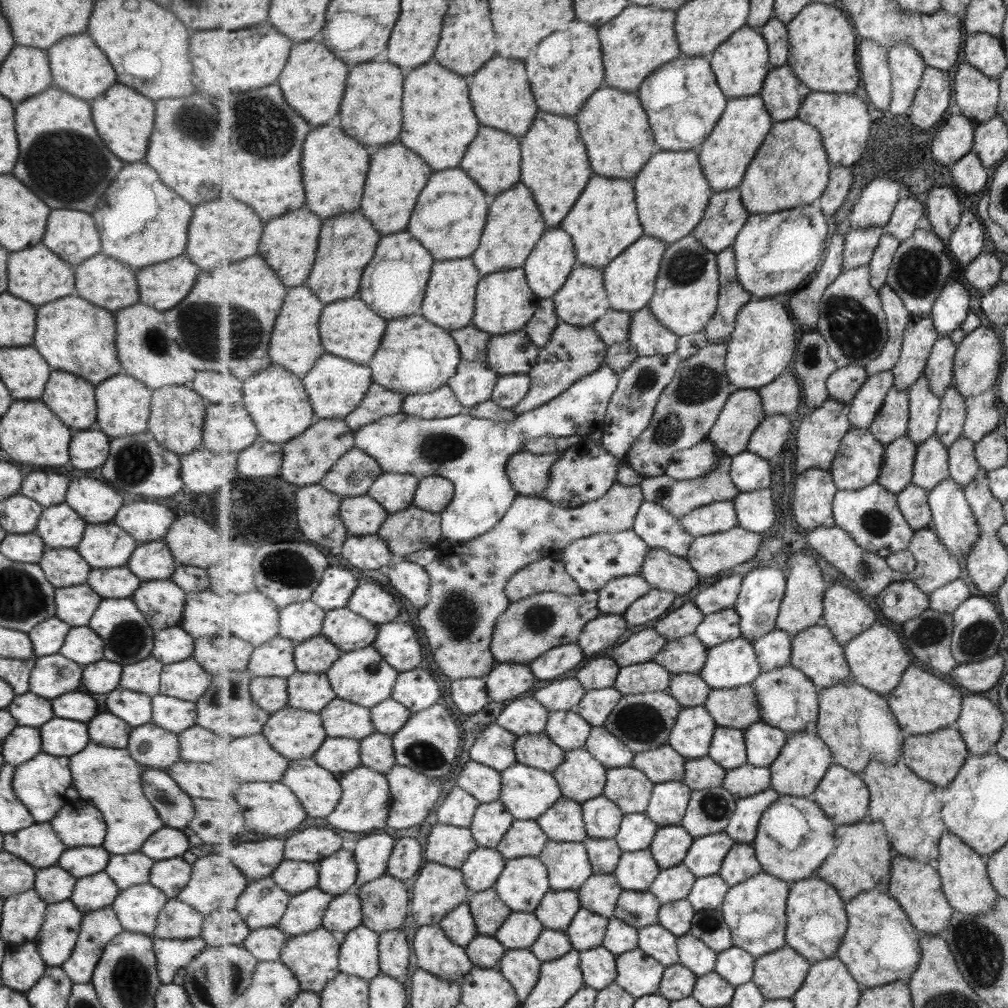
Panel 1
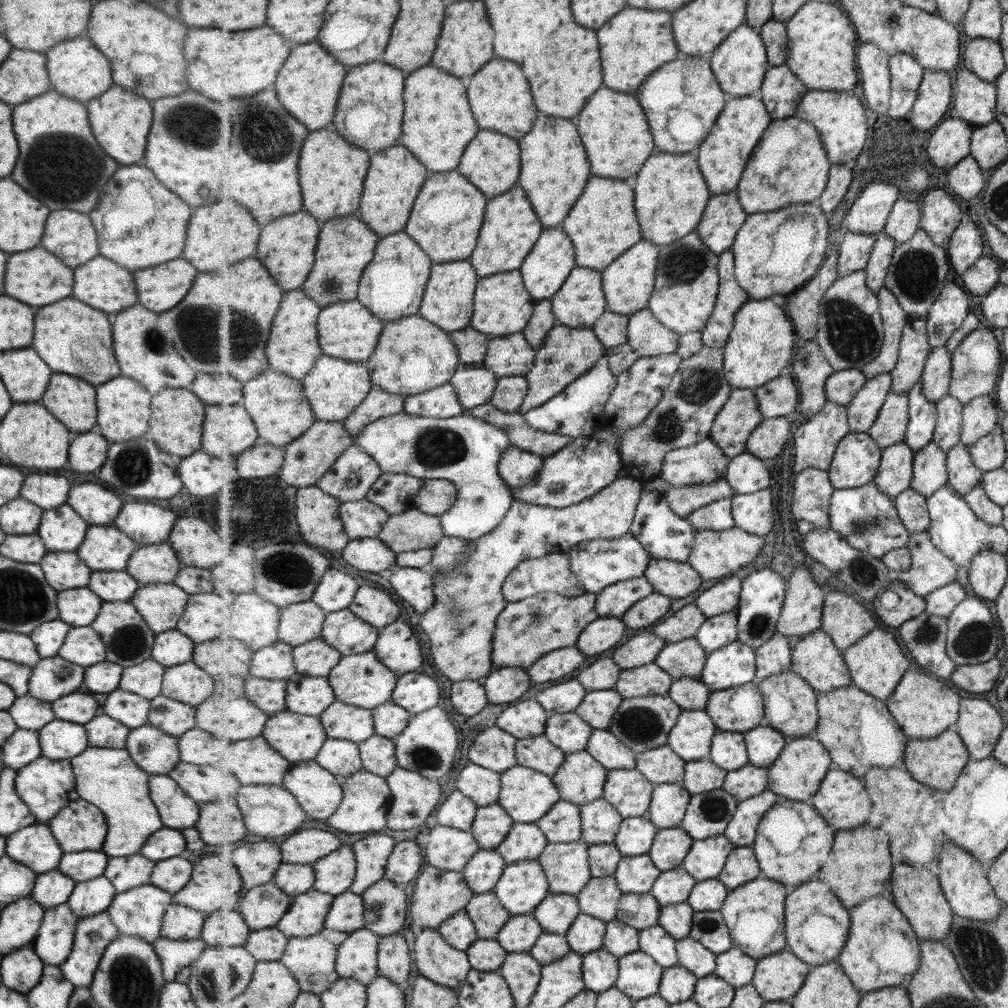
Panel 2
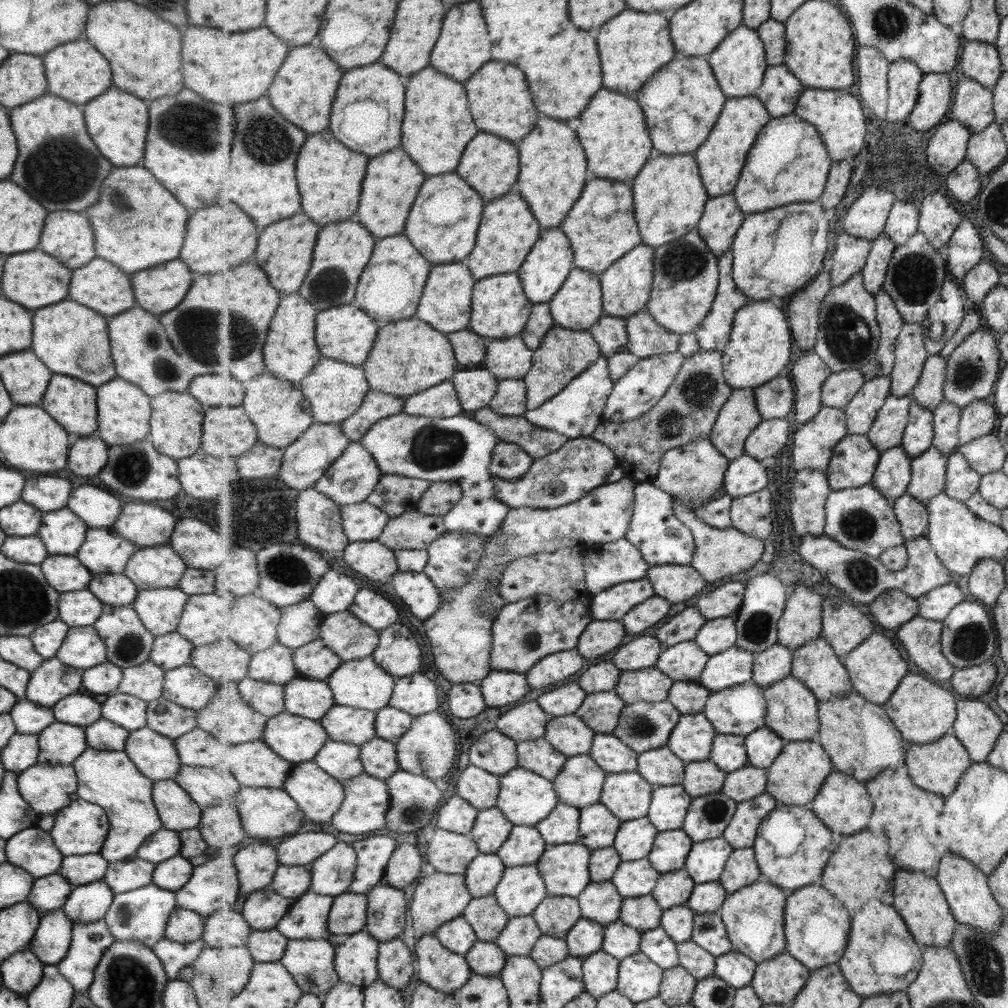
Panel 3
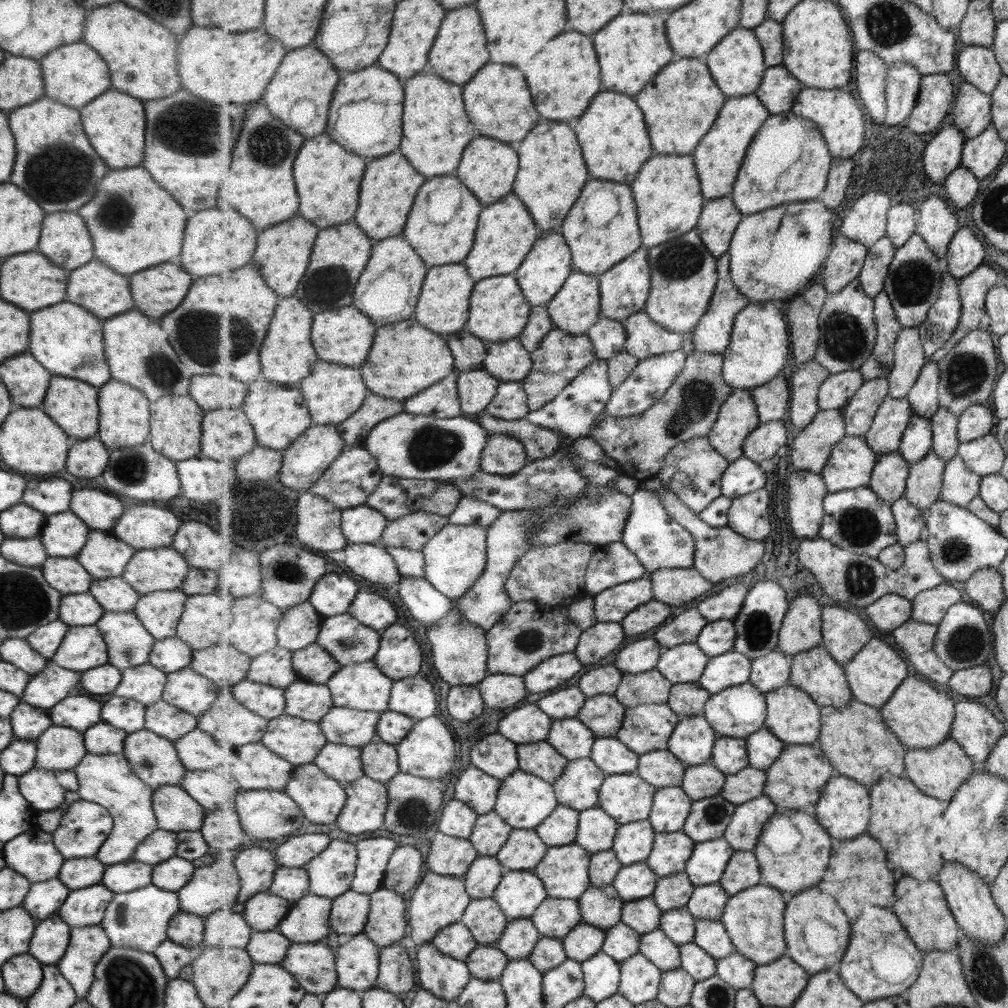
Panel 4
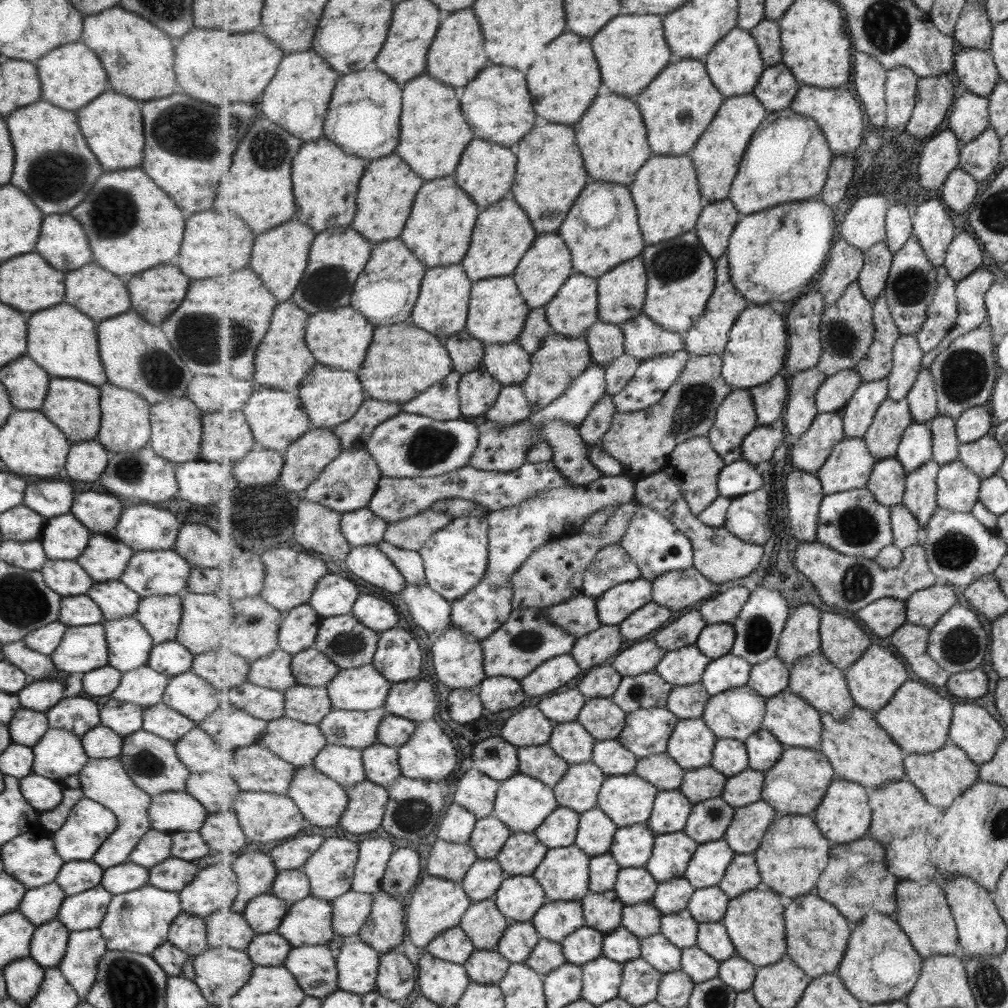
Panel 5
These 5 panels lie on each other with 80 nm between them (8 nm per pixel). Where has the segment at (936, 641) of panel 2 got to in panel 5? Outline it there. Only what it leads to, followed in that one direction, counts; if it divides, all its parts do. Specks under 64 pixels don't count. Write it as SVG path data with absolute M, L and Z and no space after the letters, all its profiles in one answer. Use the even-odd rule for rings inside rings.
M906 623L891 637L893 646L911 664L914 677L932 686L946 687L951 673L941 668L929 653L931 629L922 625Z

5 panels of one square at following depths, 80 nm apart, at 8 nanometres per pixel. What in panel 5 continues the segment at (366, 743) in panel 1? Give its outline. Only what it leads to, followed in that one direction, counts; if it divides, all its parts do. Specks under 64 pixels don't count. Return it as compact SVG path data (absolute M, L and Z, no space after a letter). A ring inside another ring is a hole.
M376 742L362 749L366 778L389 788L402 775L397 748Z

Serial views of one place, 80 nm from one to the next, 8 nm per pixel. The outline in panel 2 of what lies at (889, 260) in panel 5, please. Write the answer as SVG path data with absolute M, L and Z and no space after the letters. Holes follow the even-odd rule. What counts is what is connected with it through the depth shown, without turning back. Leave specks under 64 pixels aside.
M886 231L877 234L870 263L865 268L867 271L866 283L873 292L878 293L881 288L886 286L888 270L898 245L896 240Z

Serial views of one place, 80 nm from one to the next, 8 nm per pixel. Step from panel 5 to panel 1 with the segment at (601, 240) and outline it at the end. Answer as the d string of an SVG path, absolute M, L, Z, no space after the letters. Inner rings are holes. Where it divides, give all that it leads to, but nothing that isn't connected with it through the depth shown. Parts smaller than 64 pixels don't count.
M603 176L591 178L591 184L587 184L587 192L583 192L579 204L575 204L571 216L567 216L567 220L559 226L573 237L579 264L604 269L646 234L635 202L633 182Z

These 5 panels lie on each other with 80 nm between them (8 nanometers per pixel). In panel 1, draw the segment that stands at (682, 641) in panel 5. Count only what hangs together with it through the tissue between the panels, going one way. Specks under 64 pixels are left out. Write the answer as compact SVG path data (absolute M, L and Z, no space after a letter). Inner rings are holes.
M694 601L683 603L681 607L668 614L653 627L670 642L685 636L696 634L696 630L703 623L704 613Z

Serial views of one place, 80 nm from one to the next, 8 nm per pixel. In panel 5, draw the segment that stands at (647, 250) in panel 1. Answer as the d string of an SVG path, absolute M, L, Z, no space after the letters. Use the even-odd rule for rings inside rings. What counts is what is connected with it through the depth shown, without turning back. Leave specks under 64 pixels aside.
M643 257L627 261L627 264L620 264L613 270L606 272L598 278L598 311L600 320L611 324L626 323L644 312L646 296L648 292L648 274Z

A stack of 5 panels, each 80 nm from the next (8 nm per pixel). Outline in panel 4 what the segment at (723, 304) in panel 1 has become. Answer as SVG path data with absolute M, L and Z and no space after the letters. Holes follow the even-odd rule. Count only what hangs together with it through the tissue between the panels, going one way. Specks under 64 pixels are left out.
M728 252L718 259L718 286L713 295L709 310L699 321L698 327L692 332L695 351L721 355L727 352L727 348L730 346L732 339L732 332L737 315L751 303L751 300L738 289L738 285L736 285L732 279L730 260L731 255Z

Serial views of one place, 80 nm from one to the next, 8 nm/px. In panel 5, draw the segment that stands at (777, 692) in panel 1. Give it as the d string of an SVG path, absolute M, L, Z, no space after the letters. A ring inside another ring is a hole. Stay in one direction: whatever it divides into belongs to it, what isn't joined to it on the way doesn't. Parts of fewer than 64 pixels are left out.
M789 690L784 691L778 696L771 697L766 701L767 712L763 728L774 733L776 737L786 747L805 747L818 749L822 744L823 719L822 712L815 708L809 700L791 693Z

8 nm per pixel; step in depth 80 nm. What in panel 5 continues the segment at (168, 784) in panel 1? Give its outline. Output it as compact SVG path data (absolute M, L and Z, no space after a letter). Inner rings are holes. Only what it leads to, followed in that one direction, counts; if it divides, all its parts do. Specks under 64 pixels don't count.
M185 791L150 797L147 816L151 829L158 832L198 832L208 815L203 806Z

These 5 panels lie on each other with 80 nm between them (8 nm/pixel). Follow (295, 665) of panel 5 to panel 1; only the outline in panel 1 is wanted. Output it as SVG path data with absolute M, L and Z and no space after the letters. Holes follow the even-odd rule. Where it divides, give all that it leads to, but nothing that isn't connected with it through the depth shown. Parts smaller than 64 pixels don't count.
M324 634L297 643L294 652L296 667L301 672L326 673L339 660L343 650Z

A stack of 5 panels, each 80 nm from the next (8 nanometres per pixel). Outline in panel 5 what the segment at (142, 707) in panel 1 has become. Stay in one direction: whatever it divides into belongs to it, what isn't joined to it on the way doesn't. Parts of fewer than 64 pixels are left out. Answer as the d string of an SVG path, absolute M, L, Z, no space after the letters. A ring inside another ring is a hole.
M110 699L98 710L100 725L124 737L142 725L142 708L136 704Z

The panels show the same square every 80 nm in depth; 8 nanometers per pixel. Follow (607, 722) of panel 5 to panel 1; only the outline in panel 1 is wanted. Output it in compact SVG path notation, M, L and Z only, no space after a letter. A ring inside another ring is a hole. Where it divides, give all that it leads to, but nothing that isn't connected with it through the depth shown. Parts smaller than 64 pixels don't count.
M614 687L587 691L582 702L577 707L573 707L572 711L578 712L594 727L604 726L623 696Z

